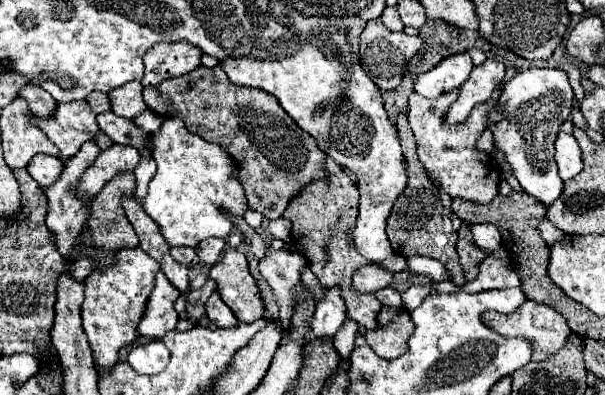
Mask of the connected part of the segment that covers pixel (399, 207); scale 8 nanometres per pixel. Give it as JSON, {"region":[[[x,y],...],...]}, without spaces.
{"region":[[[401,111],[395,123],[397,131],[399,131],[399,141],[403,147],[403,155],[407,161],[407,171],[409,171],[409,183],[403,191],[403,195],[395,201],[391,215],[387,219],[387,235],[391,241],[391,247],[397,255],[403,255],[405,259],[413,257],[413,255],[425,255],[431,257],[435,261],[441,261],[451,277],[451,281],[459,287],[465,285],[465,277],[463,277],[463,269],[459,265],[459,255],[455,251],[455,243],[457,243],[457,231],[461,227],[461,219],[443,207],[441,197],[439,197],[439,189],[431,183],[429,175],[425,175],[425,167],[421,167],[421,161],[417,159],[415,153],[415,139],[413,139],[413,131],[409,131],[409,123],[407,123],[407,111]]]}

